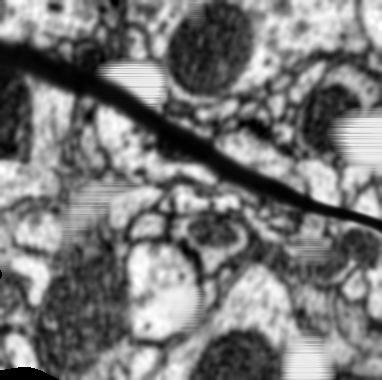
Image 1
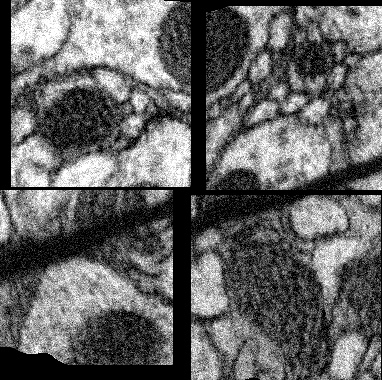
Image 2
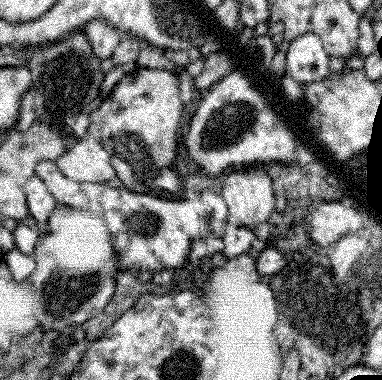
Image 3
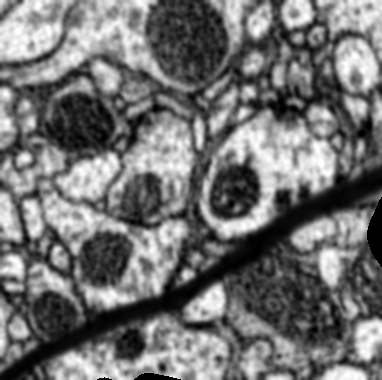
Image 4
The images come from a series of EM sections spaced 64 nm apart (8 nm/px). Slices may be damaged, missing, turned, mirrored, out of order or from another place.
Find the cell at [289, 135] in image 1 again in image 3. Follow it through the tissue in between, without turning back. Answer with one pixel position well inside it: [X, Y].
[111, 80]

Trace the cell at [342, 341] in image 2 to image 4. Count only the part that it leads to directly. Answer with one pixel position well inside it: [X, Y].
[371, 337]

